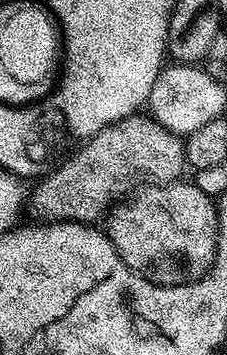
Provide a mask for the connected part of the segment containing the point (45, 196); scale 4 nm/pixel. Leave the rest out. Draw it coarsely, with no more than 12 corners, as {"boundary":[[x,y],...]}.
{"boundary":[[135,113],[28,195],[31,220],[97,224],[110,195],[183,178],[184,143]]}

